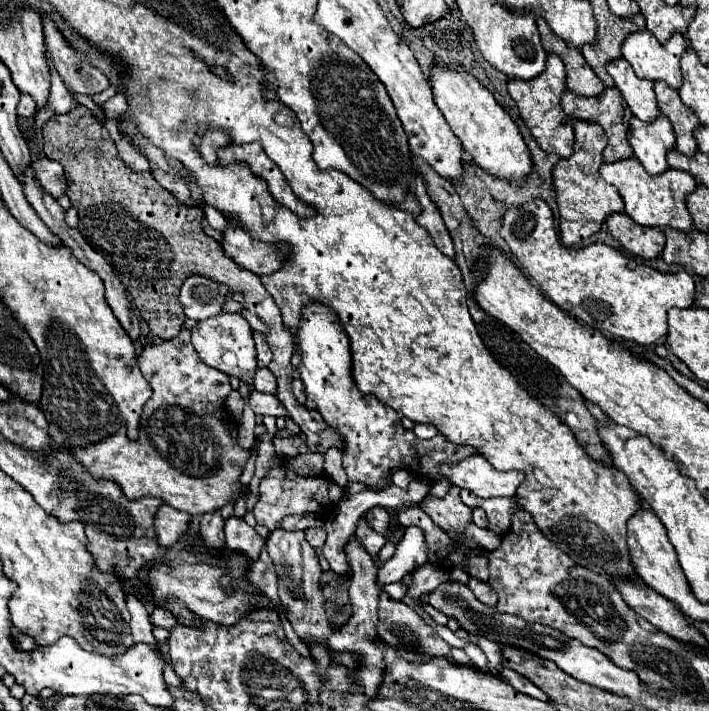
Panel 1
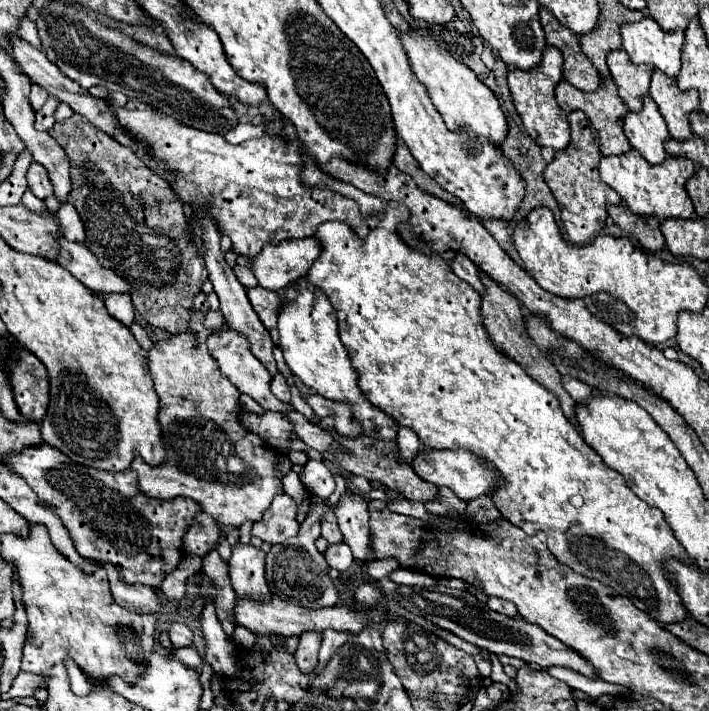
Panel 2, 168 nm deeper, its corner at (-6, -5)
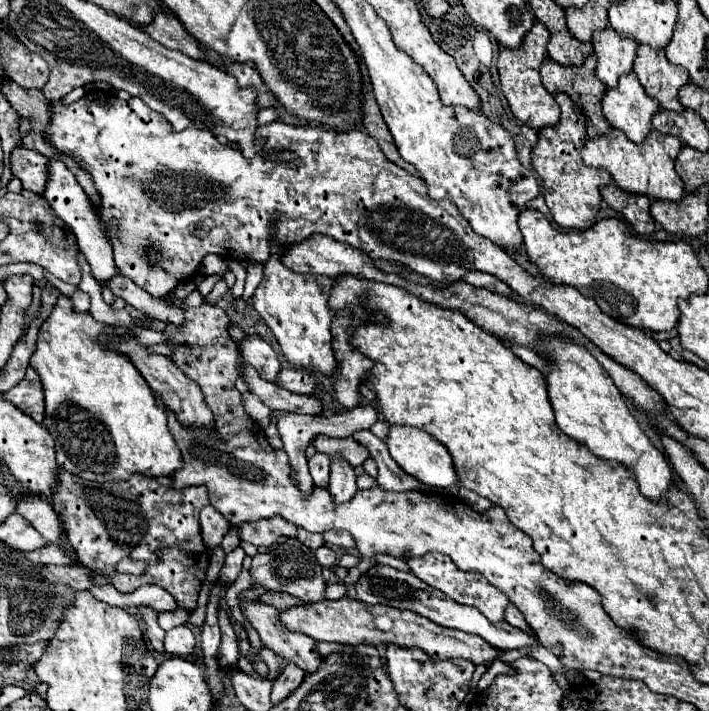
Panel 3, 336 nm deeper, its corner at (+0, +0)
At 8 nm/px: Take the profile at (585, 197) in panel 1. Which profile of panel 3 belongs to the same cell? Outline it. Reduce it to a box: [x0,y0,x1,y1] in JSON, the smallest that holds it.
[532,94,612,230]

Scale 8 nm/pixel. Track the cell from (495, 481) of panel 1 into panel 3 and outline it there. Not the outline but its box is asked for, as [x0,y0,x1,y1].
[386,426,458,488]

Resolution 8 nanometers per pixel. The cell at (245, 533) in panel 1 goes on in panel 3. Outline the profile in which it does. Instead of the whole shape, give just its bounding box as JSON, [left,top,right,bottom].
[242,598,320,672]

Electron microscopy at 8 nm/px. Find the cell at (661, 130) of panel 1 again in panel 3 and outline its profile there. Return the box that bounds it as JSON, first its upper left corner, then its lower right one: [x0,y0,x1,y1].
[602,72,658,144]

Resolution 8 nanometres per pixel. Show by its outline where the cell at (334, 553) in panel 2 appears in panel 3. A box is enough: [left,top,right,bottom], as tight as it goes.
[316,546,336,566]

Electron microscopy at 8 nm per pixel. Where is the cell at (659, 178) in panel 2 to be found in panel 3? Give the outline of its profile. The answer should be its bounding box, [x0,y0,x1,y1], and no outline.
[582,130,684,202]

